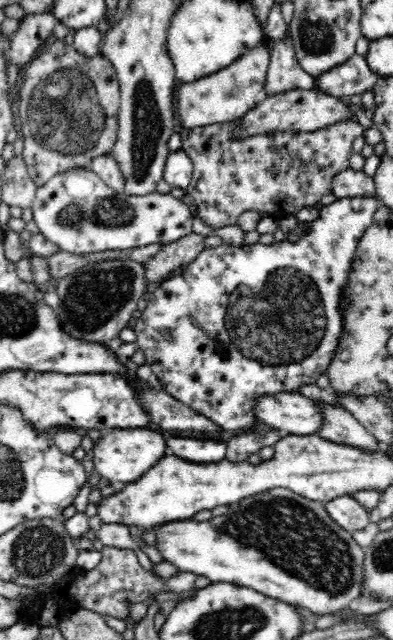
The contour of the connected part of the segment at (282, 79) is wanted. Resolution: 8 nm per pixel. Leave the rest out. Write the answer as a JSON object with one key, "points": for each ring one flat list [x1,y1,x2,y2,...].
{"points":[[289,32,282,39,275,40,268,52,270,64,266,73,266,89,269,95,295,88,316,88,315,77,308,74,297,61]]}

